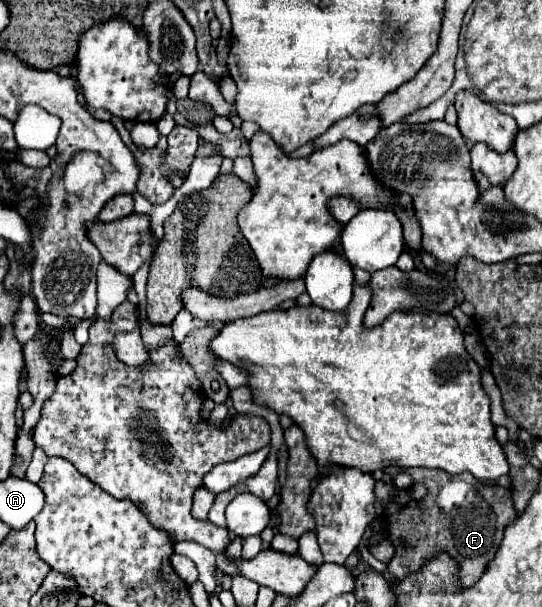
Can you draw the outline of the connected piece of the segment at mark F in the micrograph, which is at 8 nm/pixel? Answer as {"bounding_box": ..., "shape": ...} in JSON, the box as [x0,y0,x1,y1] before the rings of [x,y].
{"bounding_box":[375,469,517,589],"shape":[[[407,469],[415,483],[423,483],[427,487],[427,495],[423,501],[415,501],[409,491],[399,491],[393,483],[377,481],[375,493],[379,499],[389,501],[385,509],[387,519],[387,537],[395,545],[395,557],[389,561],[389,573],[393,579],[405,579],[409,573],[415,573],[415,569],[421,569],[423,563],[429,563],[437,553],[451,553],[453,561],[459,565],[459,581],[461,587],[467,589],[469,585],[477,583],[479,577],[485,573],[489,561],[495,557],[501,541],[503,531],[507,525],[511,525],[517,519],[517,511],[513,507],[513,497],[507,487],[501,485],[485,485],[477,479],[469,479],[467,483],[473,485],[475,491],[475,505],[457,507],[451,513],[445,513],[437,505],[437,495],[441,487],[453,479],[453,475],[445,471],[433,471],[433,469]]]}

